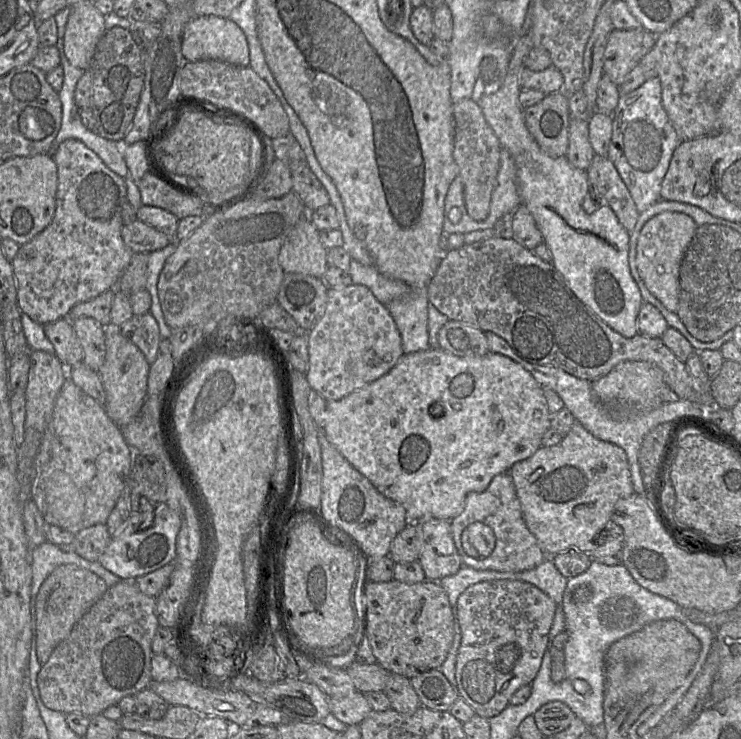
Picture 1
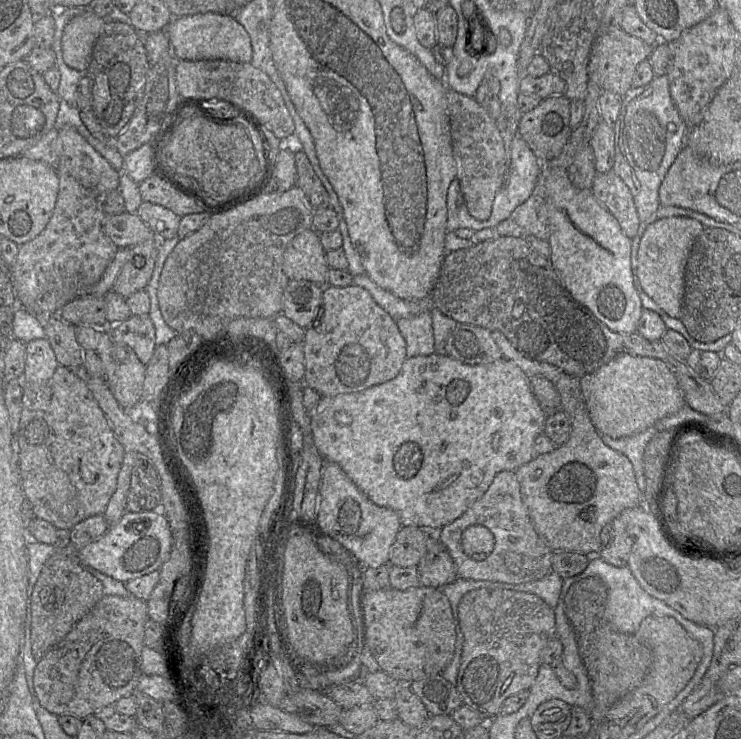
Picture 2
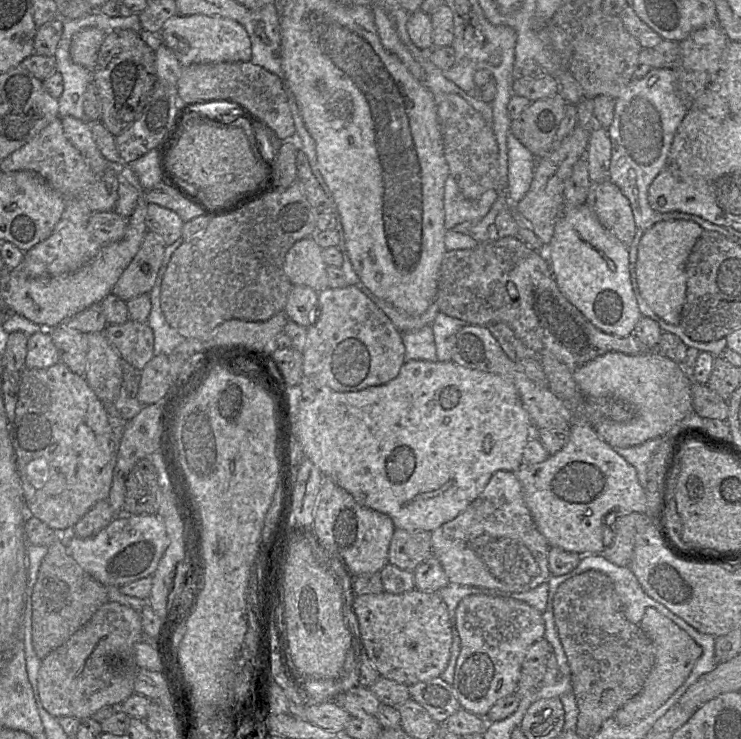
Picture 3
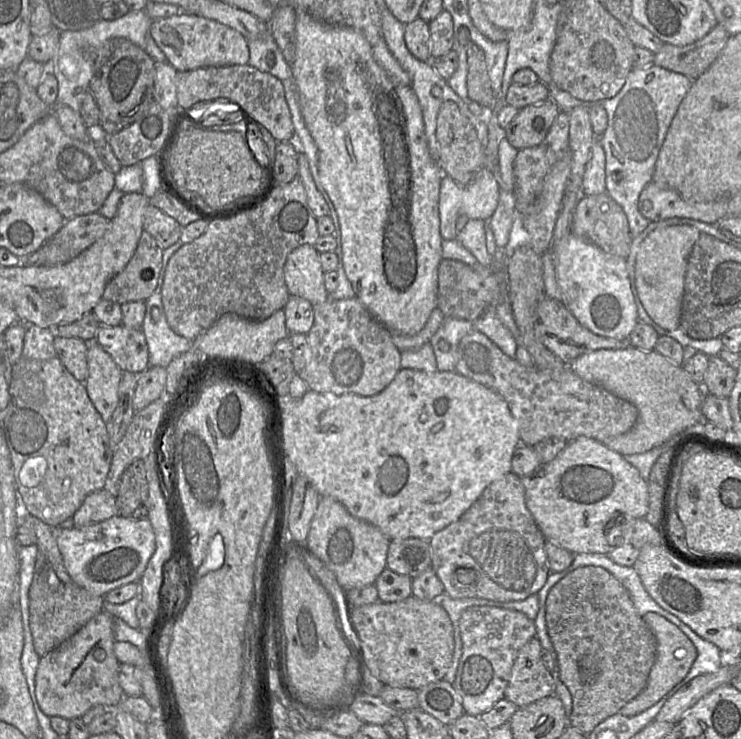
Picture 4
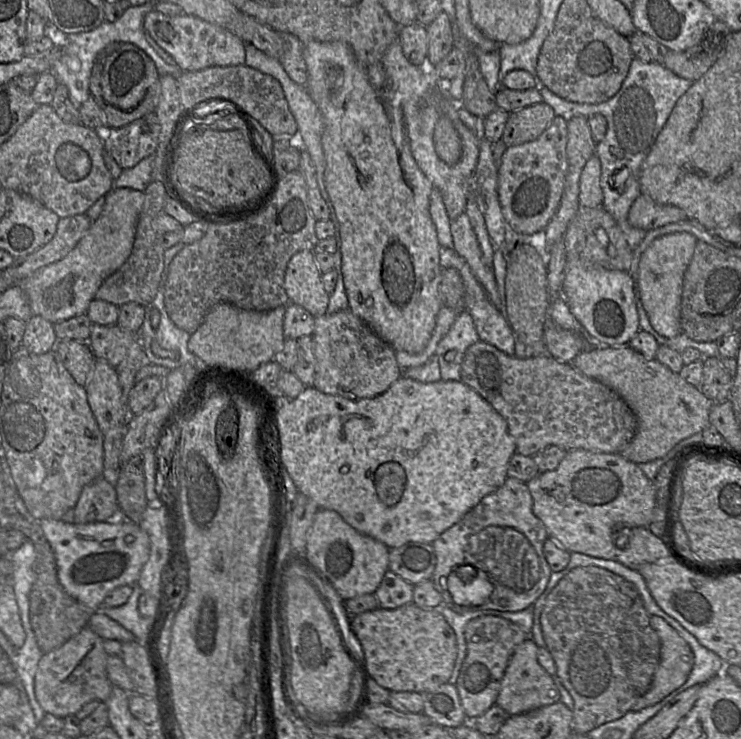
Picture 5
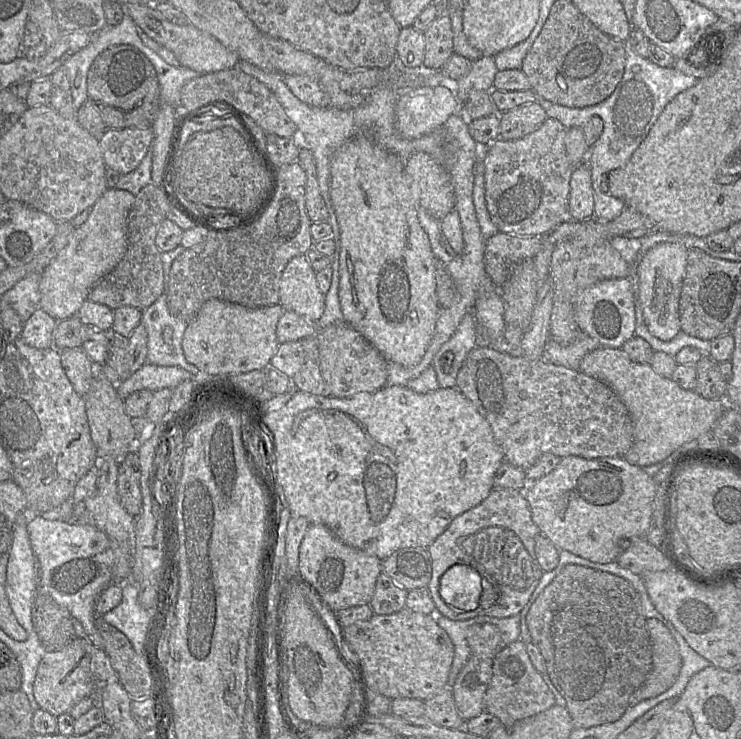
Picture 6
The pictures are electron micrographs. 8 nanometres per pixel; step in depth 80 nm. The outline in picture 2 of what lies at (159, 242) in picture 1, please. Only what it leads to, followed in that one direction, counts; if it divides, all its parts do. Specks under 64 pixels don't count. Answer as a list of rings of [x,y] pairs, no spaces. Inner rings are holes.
[[[136,213],[105,214],[103,231],[118,247],[133,247],[148,239],[155,239],[154,232]]]

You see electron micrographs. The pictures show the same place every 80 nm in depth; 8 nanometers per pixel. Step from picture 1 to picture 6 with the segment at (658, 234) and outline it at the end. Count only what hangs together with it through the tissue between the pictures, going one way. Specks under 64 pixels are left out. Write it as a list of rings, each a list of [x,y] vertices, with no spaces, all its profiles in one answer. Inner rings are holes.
[[[662,243],[638,257],[635,286],[649,332],[662,341],[672,340],[681,330],[679,301],[686,271],[688,249],[675,243]]]

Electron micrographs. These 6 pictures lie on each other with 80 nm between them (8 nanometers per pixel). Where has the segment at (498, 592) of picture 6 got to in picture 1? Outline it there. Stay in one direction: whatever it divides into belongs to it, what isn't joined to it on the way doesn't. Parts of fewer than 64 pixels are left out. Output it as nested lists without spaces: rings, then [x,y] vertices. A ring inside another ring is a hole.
[[[509,472],[496,475],[483,492],[470,492],[466,497],[463,512],[450,520],[450,529],[454,544],[461,557],[462,564],[477,570],[519,572],[539,566],[548,556],[540,548],[535,536],[528,529],[513,479]],[[481,522],[494,532],[496,543],[492,554],[485,558],[473,558],[462,547],[462,533],[472,523]]]

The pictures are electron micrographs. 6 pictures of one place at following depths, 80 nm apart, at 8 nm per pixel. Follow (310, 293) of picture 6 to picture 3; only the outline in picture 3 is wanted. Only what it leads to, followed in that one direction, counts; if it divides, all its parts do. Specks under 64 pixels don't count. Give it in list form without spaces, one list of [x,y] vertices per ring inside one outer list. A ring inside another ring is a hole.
[[[314,236],[296,241],[284,257],[283,270],[292,285],[306,285],[318,293],[328,288],[327,265]]]

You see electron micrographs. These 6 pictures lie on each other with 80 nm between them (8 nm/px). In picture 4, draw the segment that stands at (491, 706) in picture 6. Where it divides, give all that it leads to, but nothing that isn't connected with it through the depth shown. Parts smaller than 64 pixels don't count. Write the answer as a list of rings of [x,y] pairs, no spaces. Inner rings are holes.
[[[534,637],[521,648],[513,663],[504,698],[518,708],[555,694],[555,681],[542,661],[542,651]]]

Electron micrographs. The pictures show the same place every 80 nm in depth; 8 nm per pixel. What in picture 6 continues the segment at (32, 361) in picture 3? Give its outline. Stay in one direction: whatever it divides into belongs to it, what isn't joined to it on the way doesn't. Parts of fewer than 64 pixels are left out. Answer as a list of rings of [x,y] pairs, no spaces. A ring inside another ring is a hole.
[[[38,308],[23,323],[22,340],[37,349],[54,347],[54,330],[58,320]]]

